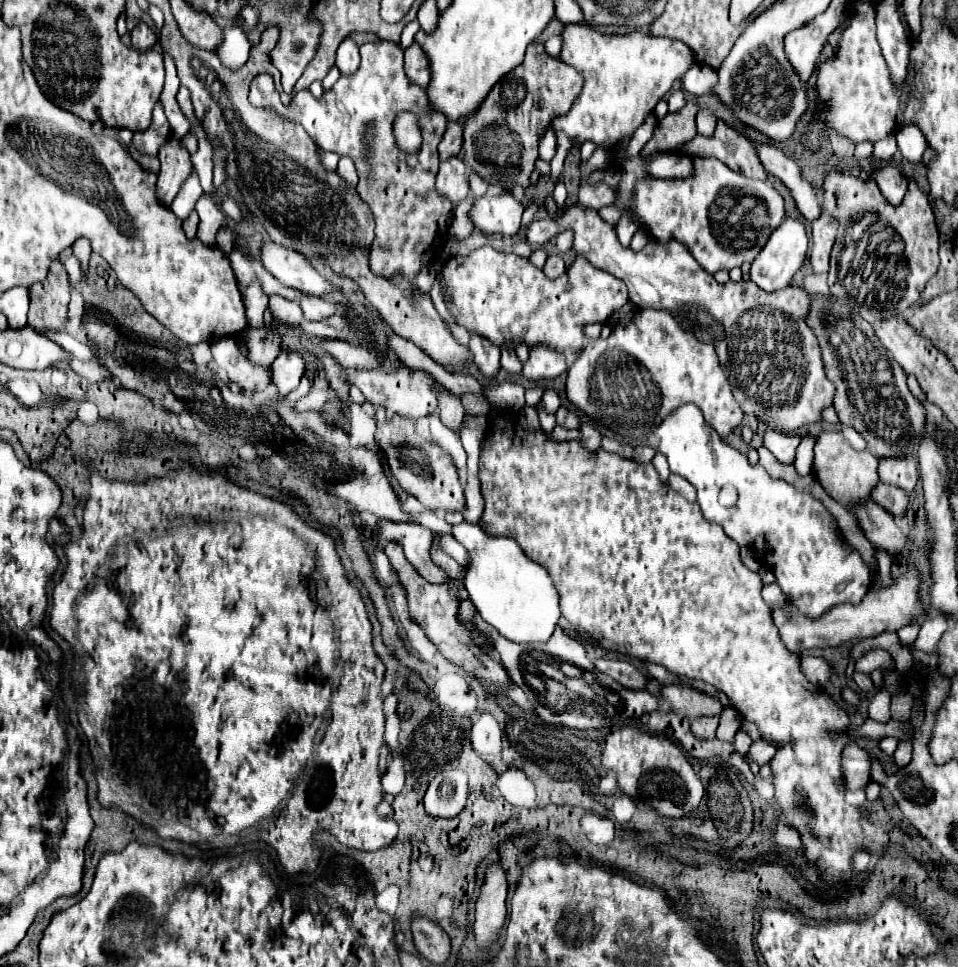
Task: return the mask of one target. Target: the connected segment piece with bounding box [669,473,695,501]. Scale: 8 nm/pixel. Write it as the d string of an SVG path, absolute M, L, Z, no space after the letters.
M671 473L671 475L669 475L669 485L671 485L675 491L681 491L681 495L685 495L685 499L695 501L695 491L693 491L693 487L689 487L689 483L685 483L685 479L681 479L681 475Z

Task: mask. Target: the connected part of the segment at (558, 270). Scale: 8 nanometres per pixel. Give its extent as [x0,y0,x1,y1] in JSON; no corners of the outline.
[543,241,565,277]

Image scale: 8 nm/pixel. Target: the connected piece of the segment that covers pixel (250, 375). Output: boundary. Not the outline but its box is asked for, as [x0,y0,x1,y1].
[211,339,271,393]

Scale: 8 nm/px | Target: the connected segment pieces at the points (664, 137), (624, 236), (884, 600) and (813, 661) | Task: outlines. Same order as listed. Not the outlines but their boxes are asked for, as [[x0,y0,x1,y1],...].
[[641,103,699,157],[617,211,637,245],[773,563,925,655],[801,657,831,687]]

